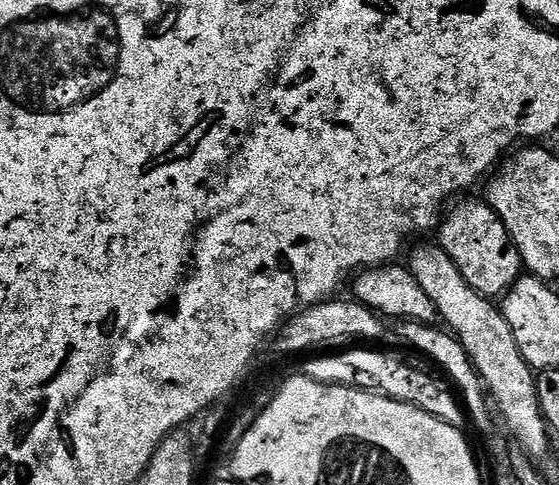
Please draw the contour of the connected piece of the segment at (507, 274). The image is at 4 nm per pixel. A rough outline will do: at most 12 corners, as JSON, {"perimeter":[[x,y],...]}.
{"perimeter":[[453,202],[440,247],[481,297],[523,272],[489,203]]}

